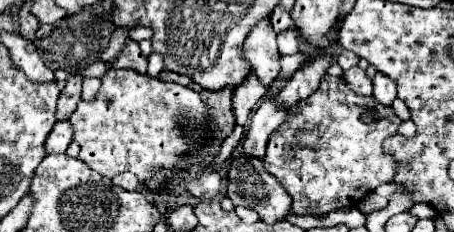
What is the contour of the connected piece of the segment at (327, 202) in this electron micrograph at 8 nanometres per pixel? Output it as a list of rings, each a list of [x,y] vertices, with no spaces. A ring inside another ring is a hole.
[[[326,75],[322,79],[318,91],[312,93],[304,101],[316,101],[316,125],[318,125],[318,129],[322,129],[322,145],[318,145],[318,149],[300,149],[300,145],[294,145],[294,141],[288,143],[288,129],[282,129],[282,131],[278,129],[272,133],[272,137],[268,141],[266,157],[264,157],[264,163],[268,165],[266,169],[274,177],[278,177],[278,181],[284,185],[284,189],[292,197],[290,213],[294,213],[294,215],[326,215],[326,213],[336,211],[336,209],[356,207],[360,203],[358,199],[372,193],[378,185],[394,181],[398,161],[392,155],[386,155],[384,147],[382,147],[388,137],[398,133],[398,127],[402,123],[402,119],[396,117],[392,107],[376,103],[376,99],[372,95],[362,97],[362,95],[354,93],[342,77],[330,77],[330,75]],[[318,103],[336,103],[336,105],[330,105],[330,109],[326,111],[326,107],[320,109]],[[364,103],[372,103],[372,109],[376,109],[376,113],[380,115],[380,119],[374,125],[364,125],[360,121],[360,113],[366,107]]]

